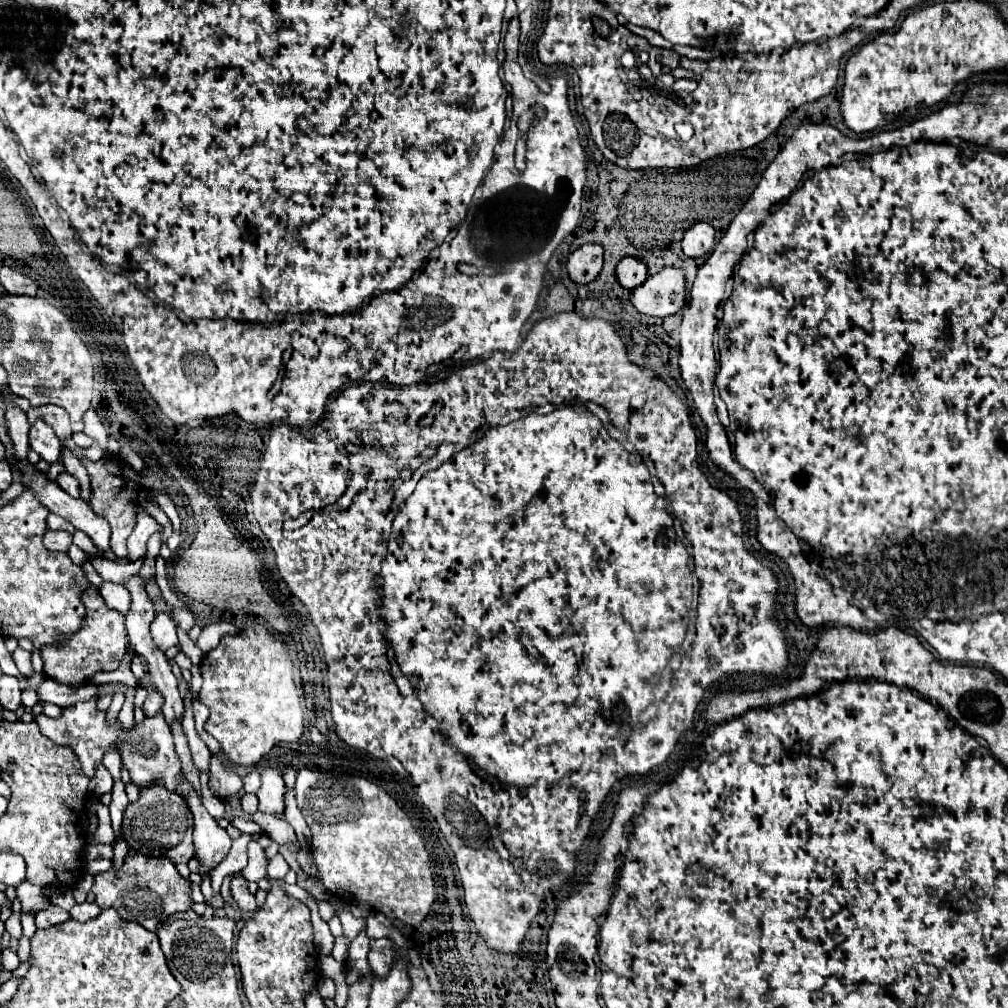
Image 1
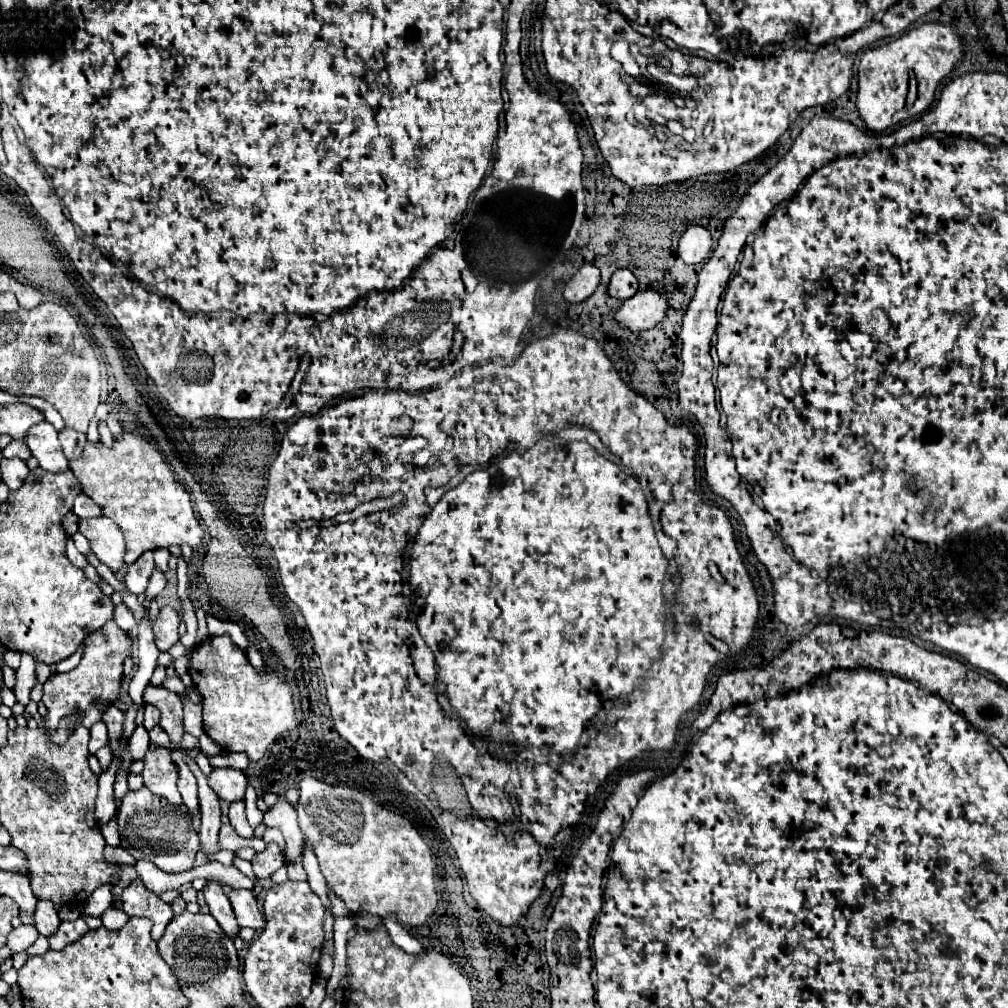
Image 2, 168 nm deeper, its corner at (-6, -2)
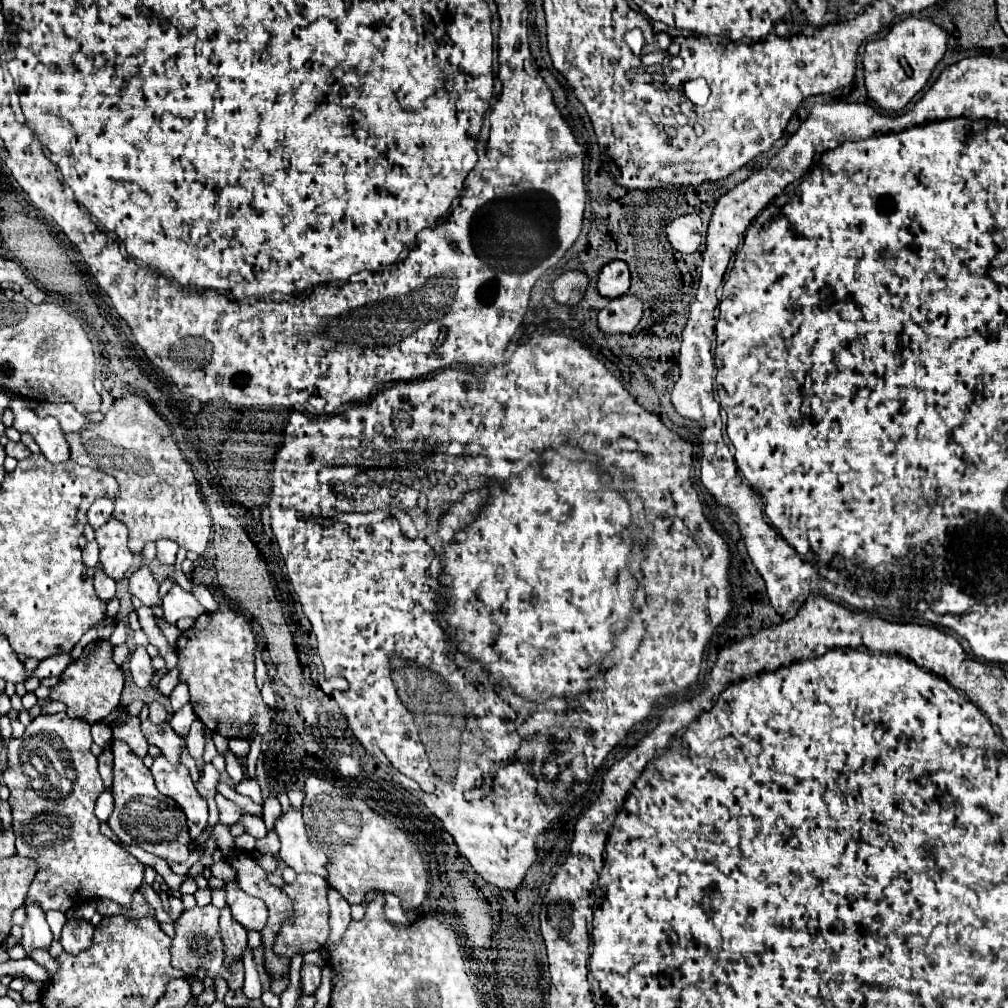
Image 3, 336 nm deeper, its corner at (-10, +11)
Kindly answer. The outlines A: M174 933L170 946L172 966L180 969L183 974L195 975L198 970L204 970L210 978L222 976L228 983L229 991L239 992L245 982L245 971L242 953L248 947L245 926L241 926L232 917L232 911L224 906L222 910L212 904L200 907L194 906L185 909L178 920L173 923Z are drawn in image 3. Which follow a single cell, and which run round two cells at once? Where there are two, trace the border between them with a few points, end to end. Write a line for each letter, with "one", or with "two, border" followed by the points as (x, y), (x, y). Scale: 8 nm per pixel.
A: two, border (220, 910), (218, 928), (226, 953), (226, 960), (231, 962), (234, 959), (240, 959)

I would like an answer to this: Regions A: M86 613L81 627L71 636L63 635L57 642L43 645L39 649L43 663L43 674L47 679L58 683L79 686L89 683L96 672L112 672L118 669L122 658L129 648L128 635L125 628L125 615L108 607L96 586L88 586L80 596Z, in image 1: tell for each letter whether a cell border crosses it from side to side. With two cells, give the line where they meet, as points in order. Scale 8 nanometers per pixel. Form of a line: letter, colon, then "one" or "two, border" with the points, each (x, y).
A: one

